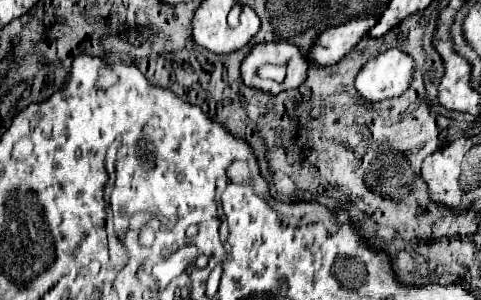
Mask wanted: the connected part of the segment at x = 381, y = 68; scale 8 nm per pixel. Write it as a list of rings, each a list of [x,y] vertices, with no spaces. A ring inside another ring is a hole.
[[[388,48],[372,56],[356,74],[356,92],[370,100],[386,100],[400,96],[410,86],[414,60],[398,48]]]

